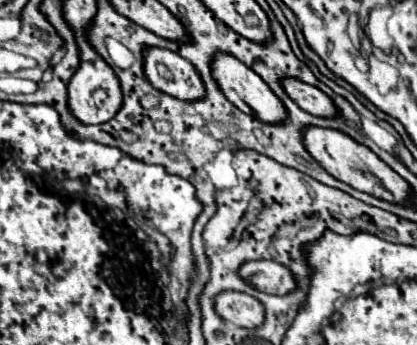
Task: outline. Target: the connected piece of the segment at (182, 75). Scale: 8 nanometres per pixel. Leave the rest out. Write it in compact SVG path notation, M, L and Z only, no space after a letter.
M160 47L144 49L144 75L150 85L166 95L194 101L204 97L204 83L196 69L178 53Z

